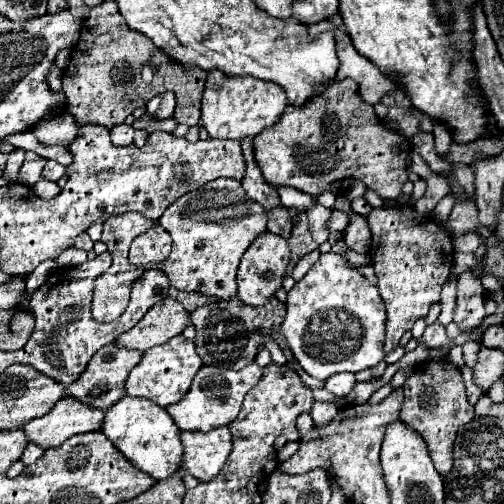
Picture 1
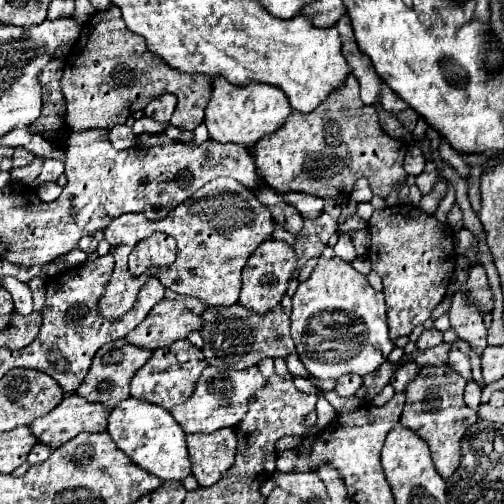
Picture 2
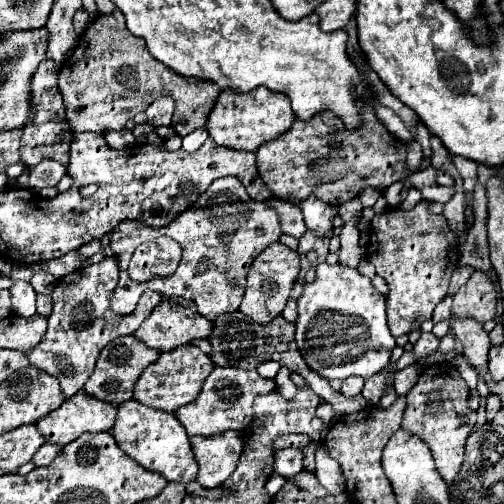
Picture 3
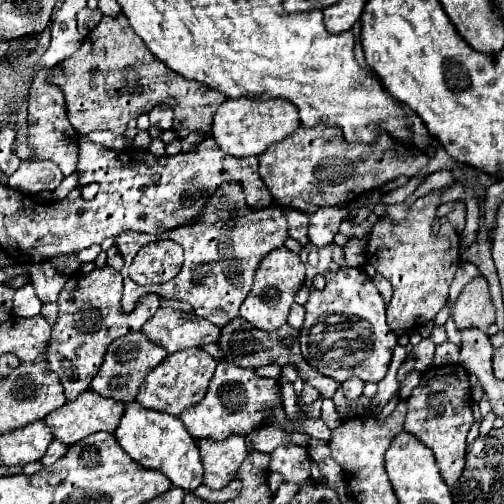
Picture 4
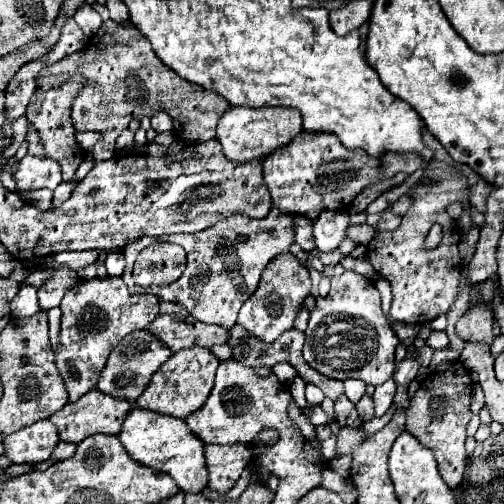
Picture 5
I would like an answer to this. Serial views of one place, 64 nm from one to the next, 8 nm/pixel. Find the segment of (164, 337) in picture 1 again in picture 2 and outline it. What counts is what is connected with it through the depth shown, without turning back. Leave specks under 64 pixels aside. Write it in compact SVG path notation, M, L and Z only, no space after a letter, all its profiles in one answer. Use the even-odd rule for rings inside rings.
M164 298L150 310L140 326L128 332L126 342L138 348L156 350L186 338L186 334L192 330L200 330L200 324L200 316L188 310L182 302Z

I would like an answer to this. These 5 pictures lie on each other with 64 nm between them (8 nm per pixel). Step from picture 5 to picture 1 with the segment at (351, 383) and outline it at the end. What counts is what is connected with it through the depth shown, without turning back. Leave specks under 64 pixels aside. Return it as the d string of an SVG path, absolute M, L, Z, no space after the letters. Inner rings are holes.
M340 372L340 374L334 374L328 380L324 380L324 388L336 396L346 396L354 384L356 384L356 378L350 372Z

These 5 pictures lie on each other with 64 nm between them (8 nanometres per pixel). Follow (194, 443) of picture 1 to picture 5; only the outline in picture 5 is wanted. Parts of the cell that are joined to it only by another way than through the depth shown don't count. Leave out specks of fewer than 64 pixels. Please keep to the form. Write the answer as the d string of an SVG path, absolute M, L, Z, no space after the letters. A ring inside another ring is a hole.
M246 444L230 446L206 446L206 468L208 468L208 488L216 492L226 492L240 478L242 470L250 464L254 452Z

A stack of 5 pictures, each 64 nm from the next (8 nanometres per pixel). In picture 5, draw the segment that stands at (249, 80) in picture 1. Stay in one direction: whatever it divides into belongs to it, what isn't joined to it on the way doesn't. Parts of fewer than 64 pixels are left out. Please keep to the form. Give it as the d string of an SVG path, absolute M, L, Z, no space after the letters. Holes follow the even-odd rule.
M230 106L218 120L216 140L222 144L222 152L236 162L246 160L262 160L272 150L288 144L302 130L300 112L288 106L264 106L264 108L248 108L248 106Z

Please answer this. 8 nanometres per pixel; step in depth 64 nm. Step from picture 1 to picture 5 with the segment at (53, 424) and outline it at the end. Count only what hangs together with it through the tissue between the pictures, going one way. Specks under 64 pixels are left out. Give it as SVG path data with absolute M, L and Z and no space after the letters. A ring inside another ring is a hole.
M90 390L80 400L64 404L64 408L60 408L60 412L54 412L48 420L52 424L56 424L60 440L78 444L80 440L84 440L84 438L88 438L92 434L100 434L100 432L102 434L118 434L120 426L124 422L124 416L126 416L126 412L130 412L130 408L132 408L132 404L126 402L126 400L112 398L112 396L102 394L98 390Z

